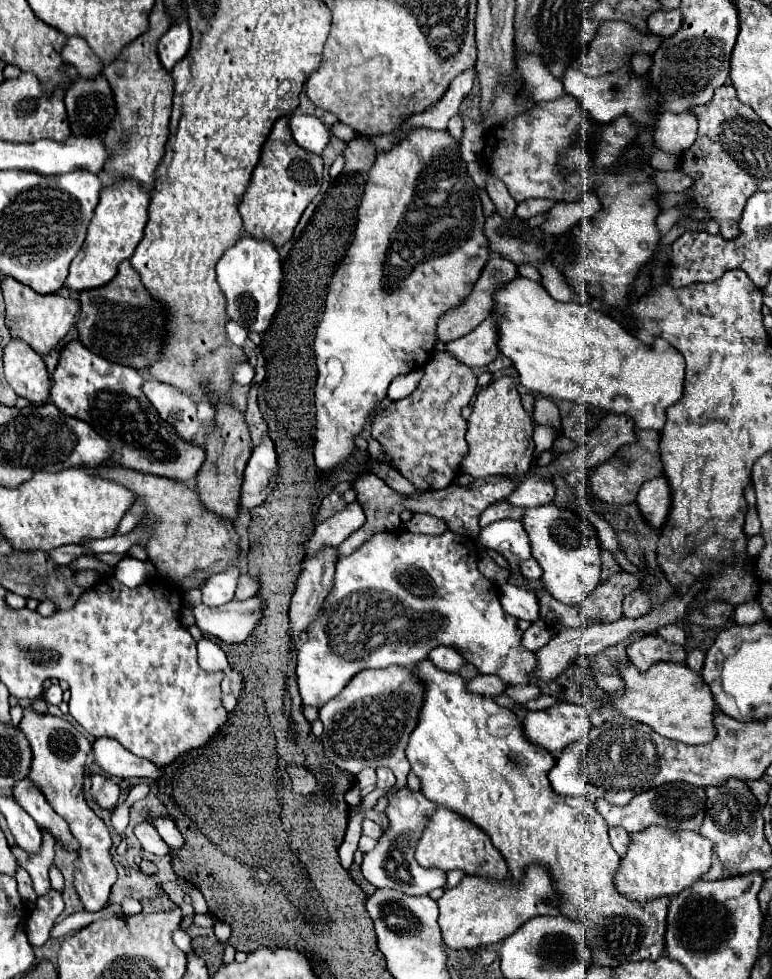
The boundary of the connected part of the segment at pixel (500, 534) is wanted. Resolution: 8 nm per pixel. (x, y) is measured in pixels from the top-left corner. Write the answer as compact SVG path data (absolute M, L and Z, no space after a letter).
M503 519L503 521L491 523L489 527L481 529L479 545L483 549L493 549L499 555L503 555L513 569L515 585L527 589L525 579L519 573L519 563L531 557L531 545L525 535L525 529L521 527L521 521Z

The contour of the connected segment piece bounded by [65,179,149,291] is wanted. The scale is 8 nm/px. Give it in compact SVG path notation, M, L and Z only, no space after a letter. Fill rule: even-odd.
M121 179L101 191L99 205L95 207L93 219L87 229L87 239L81 251L75 255L69 267L69 277L65 281L67 289L85 291L107 285L117 275L117 265L125 259L131 259L139 239L143 237L143 229L147 223L147 205L149 195L131 179Z

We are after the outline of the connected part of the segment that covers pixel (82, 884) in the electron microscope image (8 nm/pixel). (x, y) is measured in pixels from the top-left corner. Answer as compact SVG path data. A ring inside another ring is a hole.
M25 707L23 721L19 729L29 739L33 761L31 761L31 773L29 777L33 783L41 789L49 805L67 819L71 835L77 839L77 859L75 859L75 891L83 903L85 911L101 911L109 899L109 891L113 883L117 881L117 869L113 865L111 857L111 833L109 827L89 809L83 793L83 773L85 773L85 759L91 751L91 743L87 737L77 731L67 719L53 717L49 713L39 715Z

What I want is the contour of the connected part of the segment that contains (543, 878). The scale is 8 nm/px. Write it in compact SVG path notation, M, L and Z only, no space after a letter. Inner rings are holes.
M529 865L525 867L521 881L515 881L511 875L507 879L465 875L457 887L445 889L443 897L437 901L441 909L439 927L445 945L449 949L475 949L479 945L499 943L535 915L557 915L561 895L547 869L549 867L545 865Z

